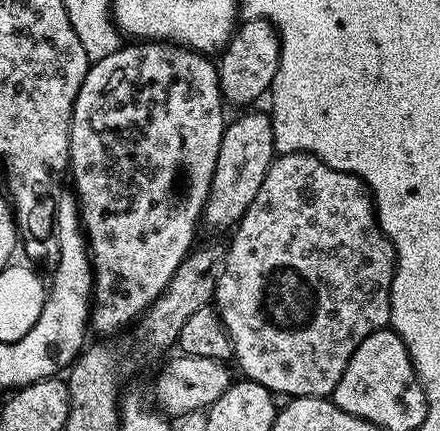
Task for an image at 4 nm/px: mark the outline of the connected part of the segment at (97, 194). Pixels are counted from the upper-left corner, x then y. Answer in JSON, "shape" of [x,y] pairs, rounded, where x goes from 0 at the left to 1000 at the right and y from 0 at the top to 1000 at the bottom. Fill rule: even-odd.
{"shape":[[[325,95],[289,102],[257,118],[257,128],[239,128],[239,137],[214,144],[200,158],[193,183],[184,193],[184,211],[175,211],[157,313],[157,350],[161,353],[157,411],[170,418],[166,448],[175,459],[180,501],[207,592],[211,677],[202,691],[202,754],[214,770],[218,763],[225,773],[270,773],[286,754],[298,754],[305,745],[309,752],[330,719],[375,677],[380,659],[389,654],[398,631],[445,566],[443,538],[450,536],[452,522],[457,531],[461,483],[470,478],[484,397],[493,387],[493,350],[502,341],[511,297],[511,278],[507,281],[511,237],[507,218],[498,211],[498,162],[477,130],[448,123],[425,111],[423,104],[400,104],[386,95]]]}

